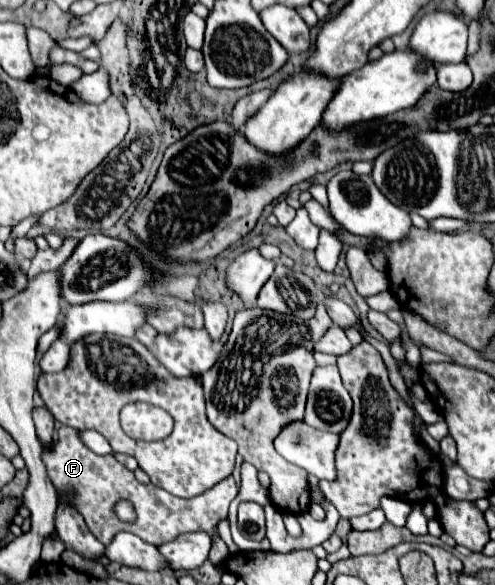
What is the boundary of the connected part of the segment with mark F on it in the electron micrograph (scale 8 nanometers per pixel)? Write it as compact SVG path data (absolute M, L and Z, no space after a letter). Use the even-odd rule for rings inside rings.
M62 426L56 434L58 438L52 444L52 448L46 448L42 454L42 460L48 468L48 476L58 492L74 490L74 504L84 516L90 532L102 544L110 544L114 534L122 530L132 532L154 546L172 542L176 536L184 532L206 532L208 536L212 536L218 528L218 522L228 516L228 506L238 494L236 482L230 476L218 482L214 488L210 488L210 492L206 490L204 494L192 500L184 500L184 498L172 496L170 492L164 492L154 484L140 484L134 478L132 470L124 468L112 454L98 456L90 452L90 448L74 434L74 428ZM120 500L128 500L134 506L136 510L134 522L122 522L116 516L114 506Z

